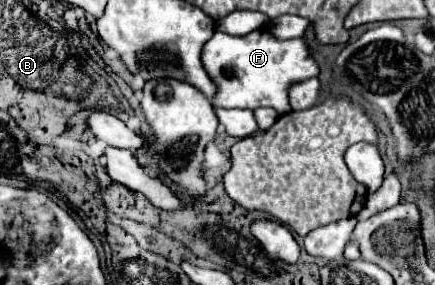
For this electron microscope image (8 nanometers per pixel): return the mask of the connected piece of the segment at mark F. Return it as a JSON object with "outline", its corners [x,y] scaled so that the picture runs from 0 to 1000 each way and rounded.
{"outline":[[[595,98],[563,126],[526,126],[499,105],[467,168],[467,225],[490,288],[503,302],[490,372],[572,386],[618,372],[641,400],[671,389],[662,337],[674,295],[733,267],[733,225],[715,196],[701,140],[674,133],[646,147],[628,126],[623,98]]]}

